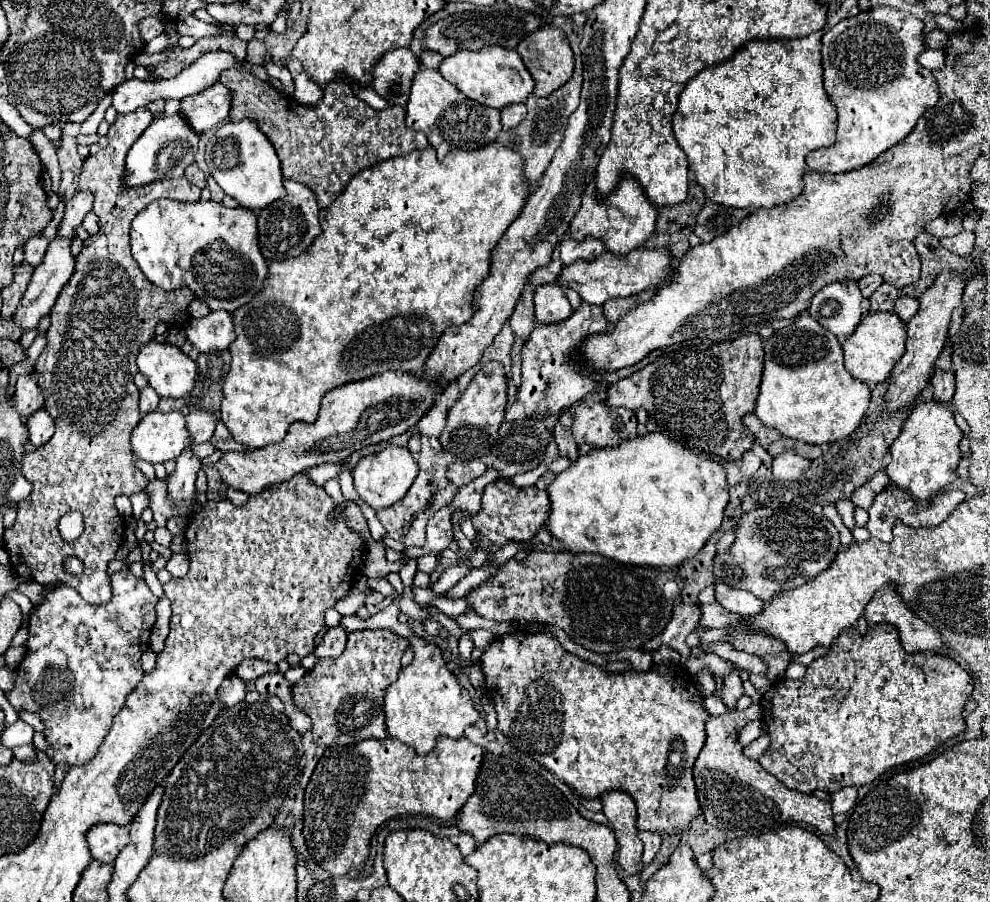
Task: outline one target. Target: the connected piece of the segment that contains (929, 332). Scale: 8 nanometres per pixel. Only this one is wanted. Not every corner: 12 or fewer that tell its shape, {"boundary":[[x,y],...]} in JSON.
{"boundary":[[943,271],[919,297],[905,355],[883,397],[887,413],[925,389],[967,279]]}

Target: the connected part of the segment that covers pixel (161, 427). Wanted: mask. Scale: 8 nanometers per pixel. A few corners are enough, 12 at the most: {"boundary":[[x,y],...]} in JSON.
{"boundary":[[181,411],[147,413],[133,429],[133,453],[175,461],[191,445]]}

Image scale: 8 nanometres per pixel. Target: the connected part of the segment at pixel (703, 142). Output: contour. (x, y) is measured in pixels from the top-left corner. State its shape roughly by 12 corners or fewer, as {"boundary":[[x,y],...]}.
{"boundary":[[823,31],[687,81],[673,133],[707,199],[769,209],[835,143]]}

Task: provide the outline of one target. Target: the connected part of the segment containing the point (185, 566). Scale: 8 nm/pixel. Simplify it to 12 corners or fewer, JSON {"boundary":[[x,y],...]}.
{"boundary":[[187,553],[173,555],[165,569],[171,577],[185,577],[189,571]]}

